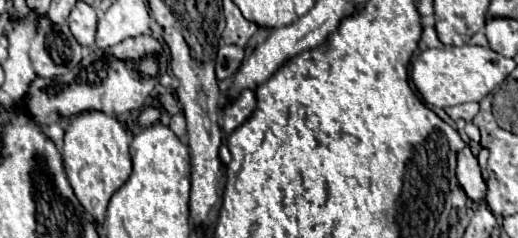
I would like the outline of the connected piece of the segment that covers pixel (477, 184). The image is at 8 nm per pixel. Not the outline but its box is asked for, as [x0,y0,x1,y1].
[456,147,486,201]

